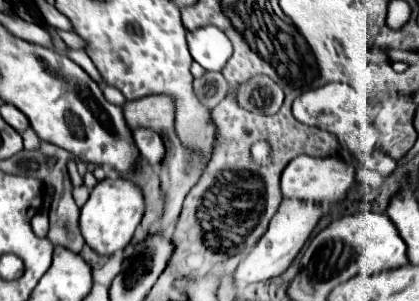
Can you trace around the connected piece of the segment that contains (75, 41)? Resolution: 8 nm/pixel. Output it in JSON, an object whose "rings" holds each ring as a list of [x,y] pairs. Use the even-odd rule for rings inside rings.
{"rings":[[[58,28],[54,29],[67,46],[82,50],[86,46],[86,42],[80,36],[76,35],[76,33],[63,31]]]}

